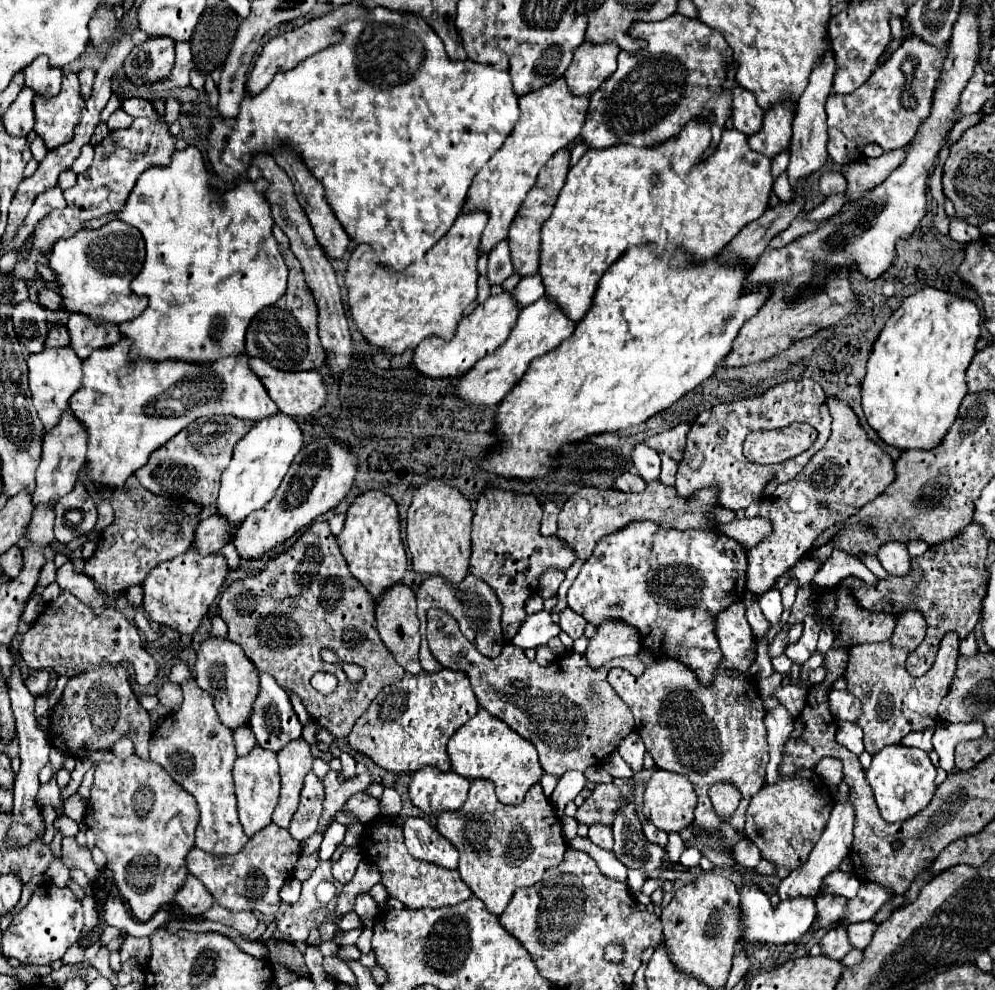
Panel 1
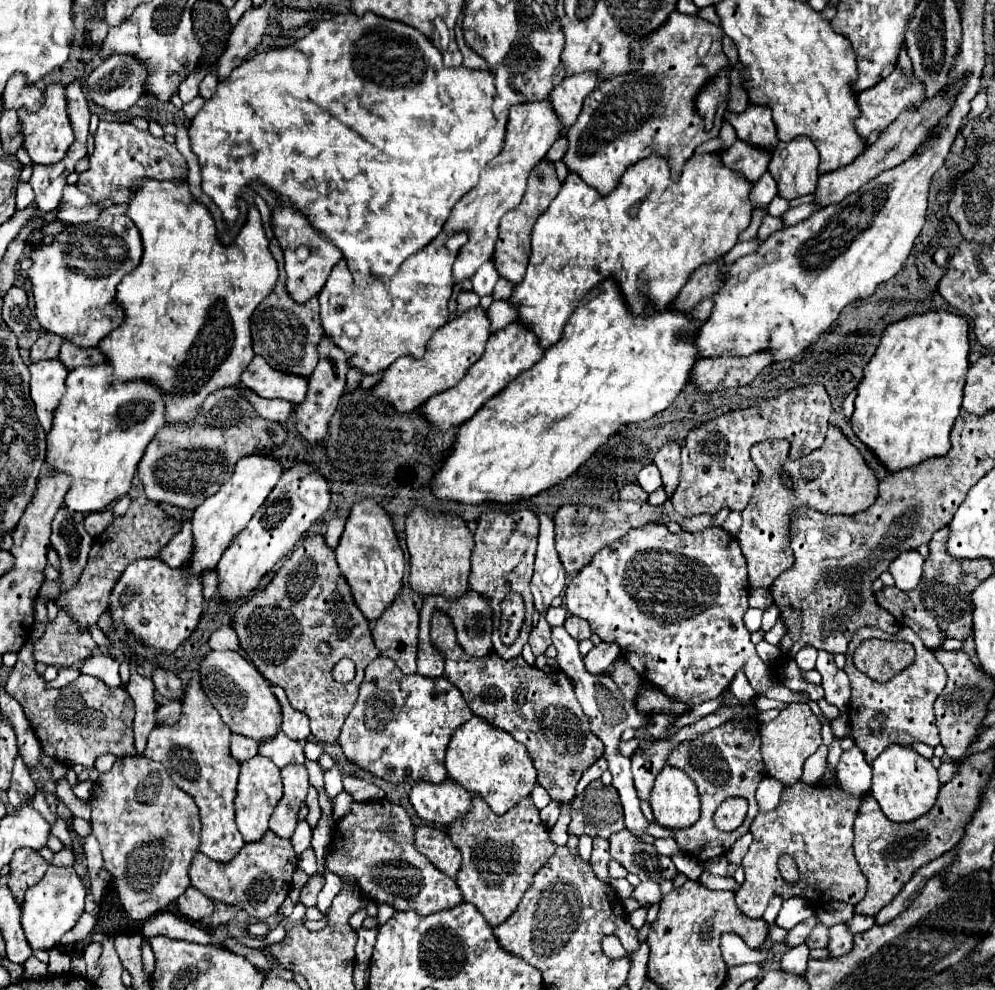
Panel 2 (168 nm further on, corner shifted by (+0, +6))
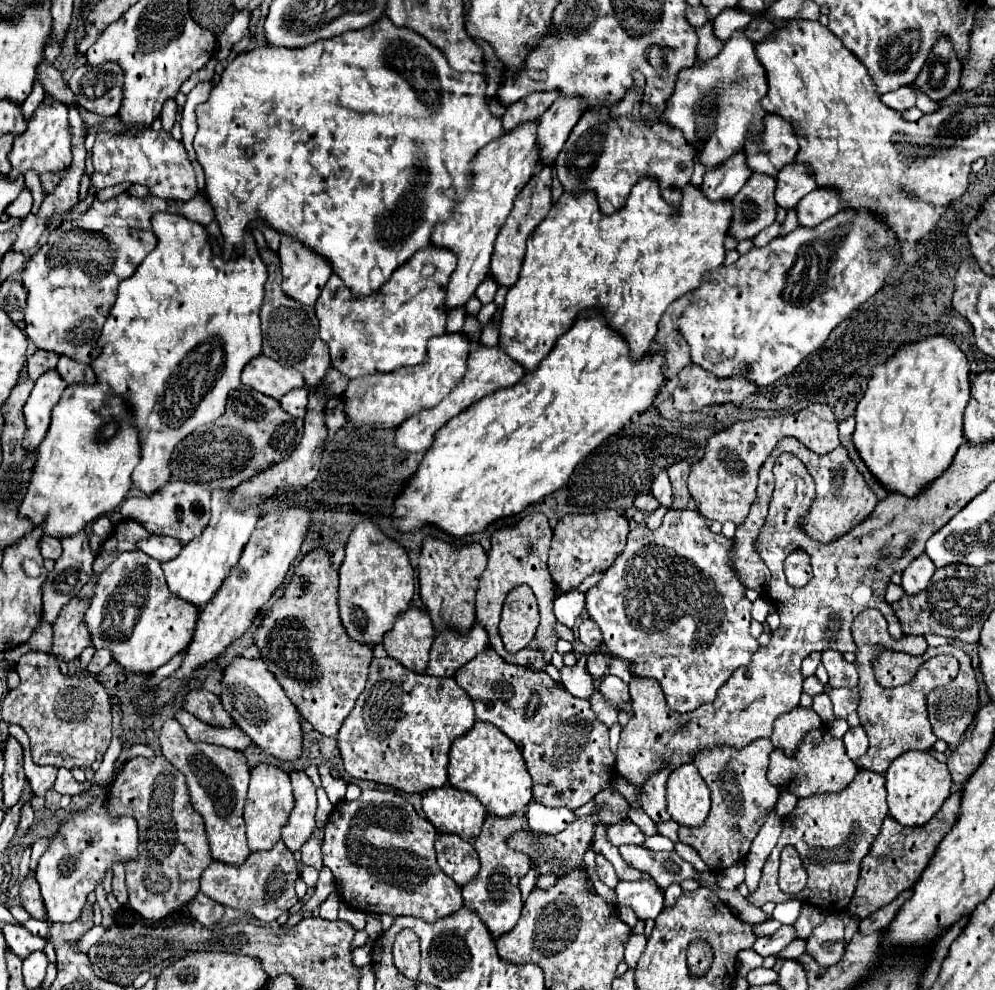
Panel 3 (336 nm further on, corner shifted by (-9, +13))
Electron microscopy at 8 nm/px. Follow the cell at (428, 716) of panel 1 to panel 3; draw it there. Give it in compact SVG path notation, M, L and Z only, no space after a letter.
M384 656L372 660L366 688L336 740L344 770L352 778L374 780L402 792L426 792L448 782L450 746L474 722L474 702L454 678L418 674Z

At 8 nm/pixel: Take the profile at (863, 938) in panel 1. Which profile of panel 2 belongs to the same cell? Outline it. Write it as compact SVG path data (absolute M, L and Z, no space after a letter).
M833 925L829 929L829 957L841 957L845 953L849 953L853 947L853 933L849 933L849 929L845 925Z

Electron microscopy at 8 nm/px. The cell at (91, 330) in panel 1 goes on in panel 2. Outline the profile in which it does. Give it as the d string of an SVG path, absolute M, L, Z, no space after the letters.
M65 341L61 345L59 361L63 361L63 365L67 365L67 369L71 371L71 369L75 369L79 365L97 365L97 363L103 363L103 353L97 347L81 349L81 347L73 345L71 341Z

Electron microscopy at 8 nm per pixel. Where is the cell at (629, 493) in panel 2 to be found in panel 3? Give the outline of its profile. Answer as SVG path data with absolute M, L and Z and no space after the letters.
M648 492L648 494L638 494L638 496L634 498L634 504L636 504L640 510L644 510L644 512L654 512L654 510L658 508L658 500L652 498L650 492Z

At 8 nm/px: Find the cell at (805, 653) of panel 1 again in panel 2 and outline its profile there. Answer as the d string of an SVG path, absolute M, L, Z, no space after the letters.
M803 647L803 649L797 653L797 657L795 657L799 669L803 669L803 671L815 669L815 659L817 659L817 651L815 651L813 647Z

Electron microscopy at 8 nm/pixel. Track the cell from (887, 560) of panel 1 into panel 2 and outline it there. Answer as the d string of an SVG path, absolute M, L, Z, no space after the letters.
M905 551L901 553L891 565L889 573L895 579L895 587L901 591L911 591L919 585L921 573L923 573L923 557L917 551Z

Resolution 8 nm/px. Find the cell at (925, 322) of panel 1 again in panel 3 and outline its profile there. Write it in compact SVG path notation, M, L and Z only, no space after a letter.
M932 334L922 342L908 342L892 358L872 370L868 388L856 406L856 430L852 442L870 472L888 488L916 494L952 464L964 438L964 410L970 398L970 366L960 346L944 334Z

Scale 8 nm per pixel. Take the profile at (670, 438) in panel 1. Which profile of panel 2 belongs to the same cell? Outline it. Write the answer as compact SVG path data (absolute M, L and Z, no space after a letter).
M669 441L667 445L663 445L653 463L657 465L663 477L663 489L667 497L671 497L671 493L675 493L679 483L679 443Z

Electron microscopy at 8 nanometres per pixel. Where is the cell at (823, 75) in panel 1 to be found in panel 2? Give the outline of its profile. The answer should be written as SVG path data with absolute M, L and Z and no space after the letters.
M797 137L789 143L777 143L769 173L775 175L777 195L791 201L801 195L811 195L817 187L819 153L807 137Z

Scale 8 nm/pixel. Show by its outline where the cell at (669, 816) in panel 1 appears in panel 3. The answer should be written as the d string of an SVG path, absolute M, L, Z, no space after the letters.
M694 764L672 770L666 784L668 814L682 826L702 826L710 812L710 790Z

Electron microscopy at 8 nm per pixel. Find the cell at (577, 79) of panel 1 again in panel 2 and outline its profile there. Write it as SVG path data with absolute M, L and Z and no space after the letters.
M579 73L563 79L551 91L549 101L557 117L561 119L561 135L565 135L567 129L571 129L571 125L575 125L583 107L583 99L595 89L595 85L597 85L595 73Z

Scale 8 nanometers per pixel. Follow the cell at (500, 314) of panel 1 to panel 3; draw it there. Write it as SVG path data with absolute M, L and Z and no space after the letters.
M454 332L428 340L428 354L422 364L402 366L392 372L376 372L356 380L350 380L344 392L344 410L354 424L376 424L380 428L394 428L406 422L420 408L432 408L442 402L444 396L460 384L468 370L468 352L472 338L468 334Z

